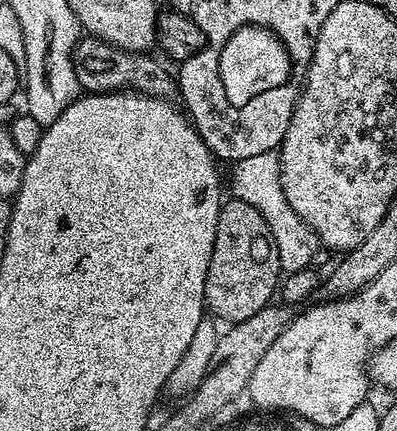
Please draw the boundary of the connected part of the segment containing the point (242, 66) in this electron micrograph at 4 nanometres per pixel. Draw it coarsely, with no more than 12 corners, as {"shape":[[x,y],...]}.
{"shape":[[246,21],[216,49],[214,77],[246,115],[296,79],[288,41]]}

